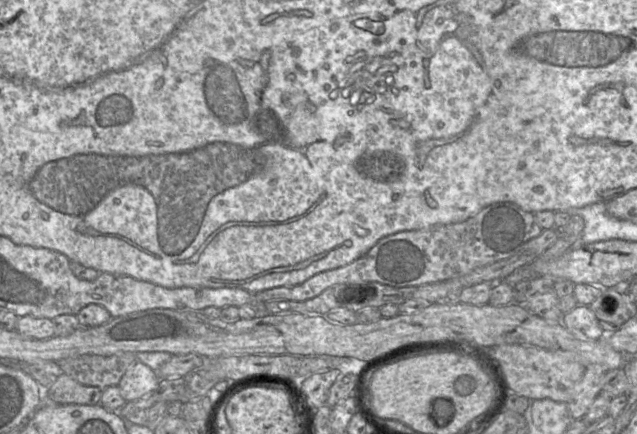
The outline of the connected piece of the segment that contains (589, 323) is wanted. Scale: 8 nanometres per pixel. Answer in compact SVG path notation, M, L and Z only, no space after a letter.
M577 305L563 314L561 322L579 340L597 341L605 338L605 332L589 306Z

